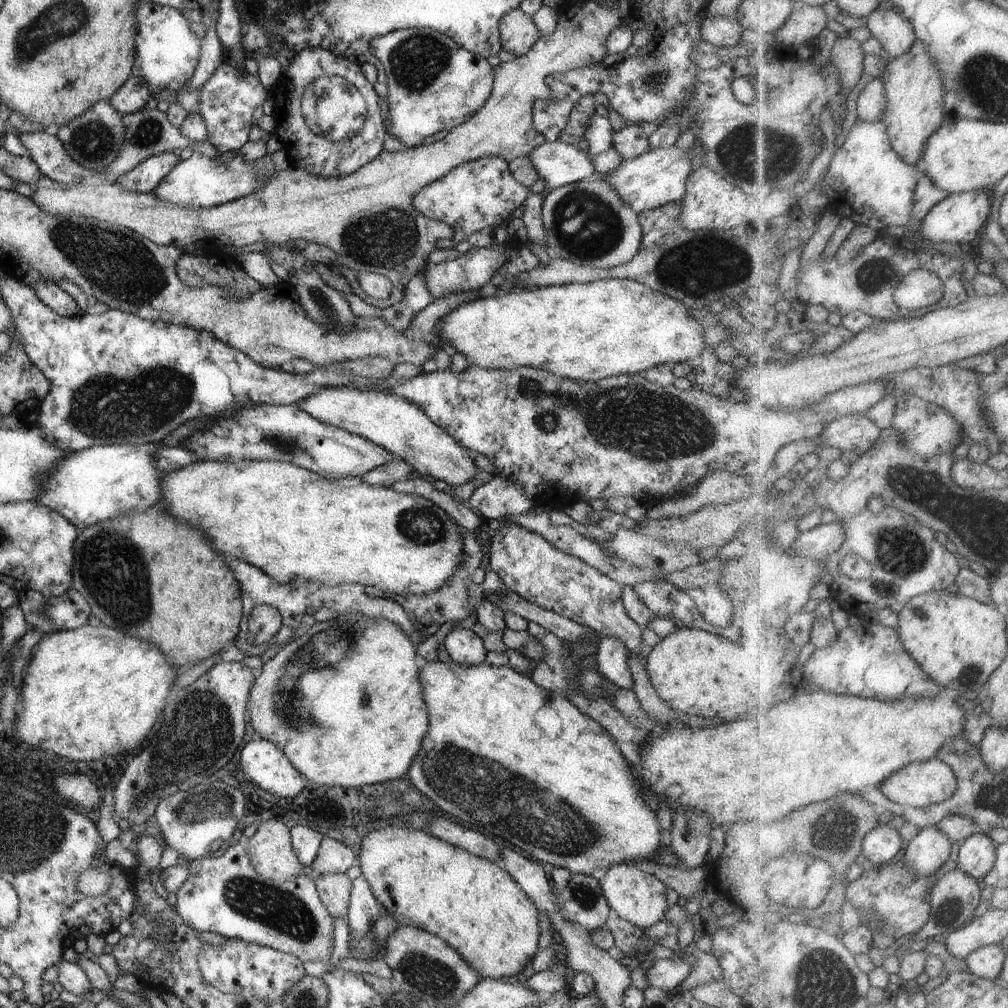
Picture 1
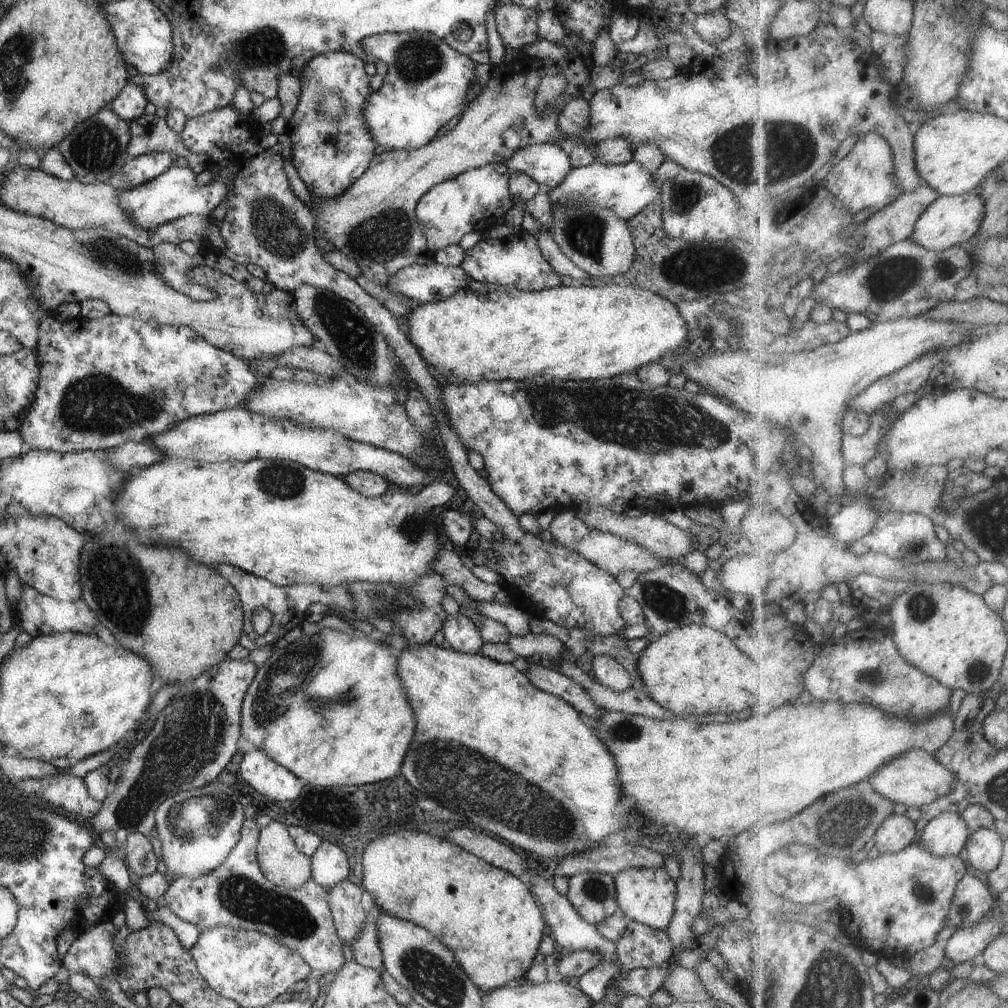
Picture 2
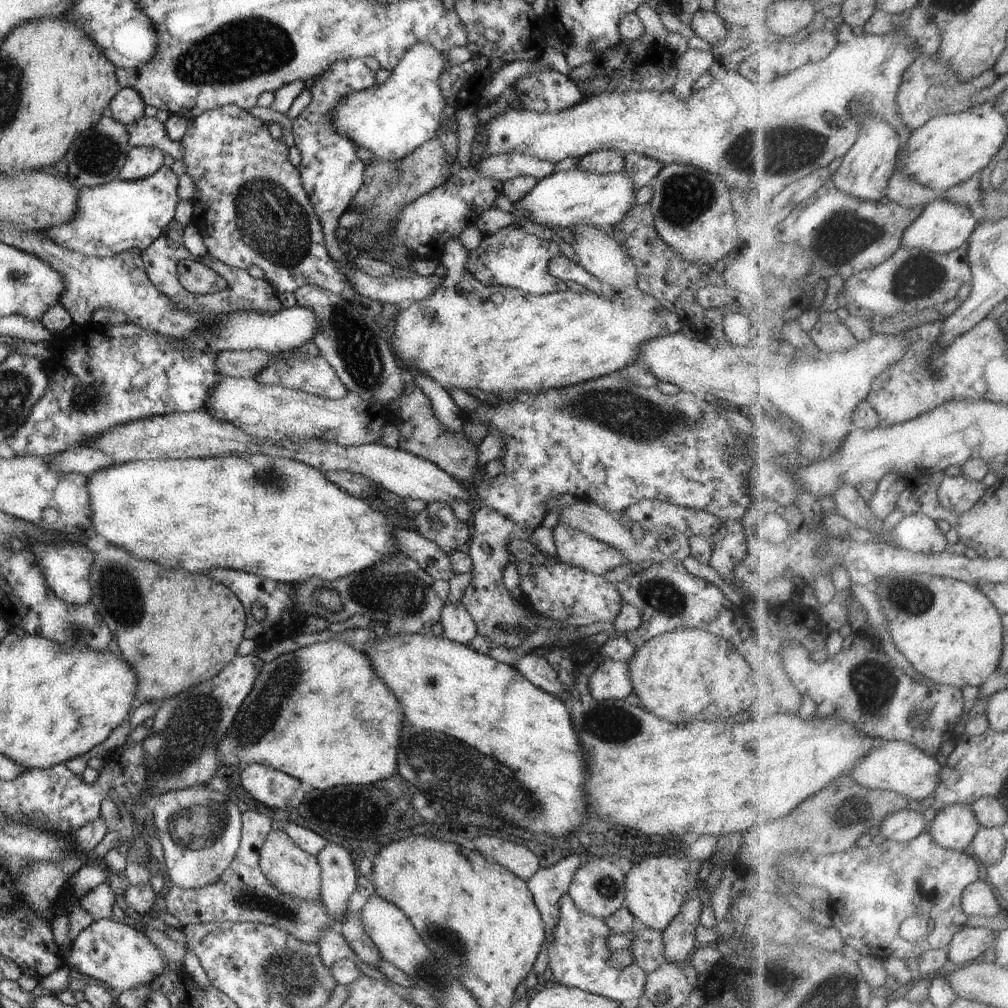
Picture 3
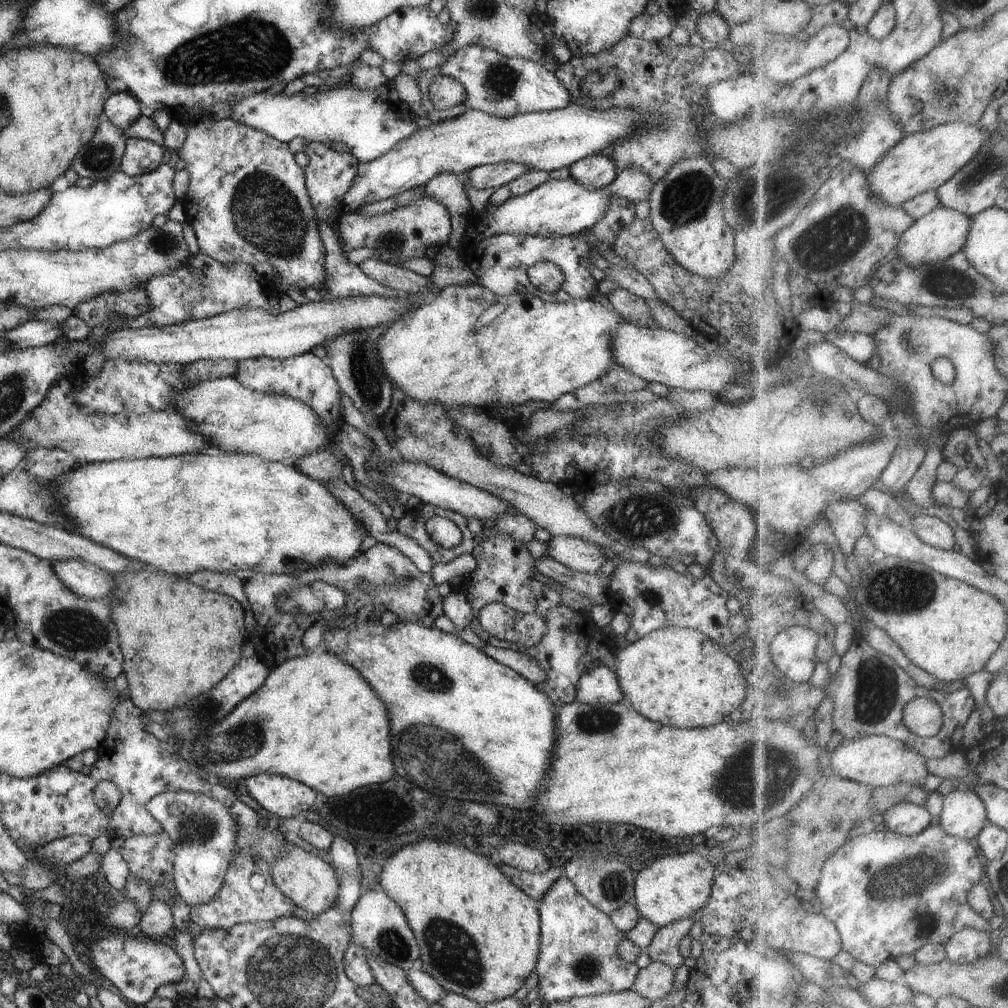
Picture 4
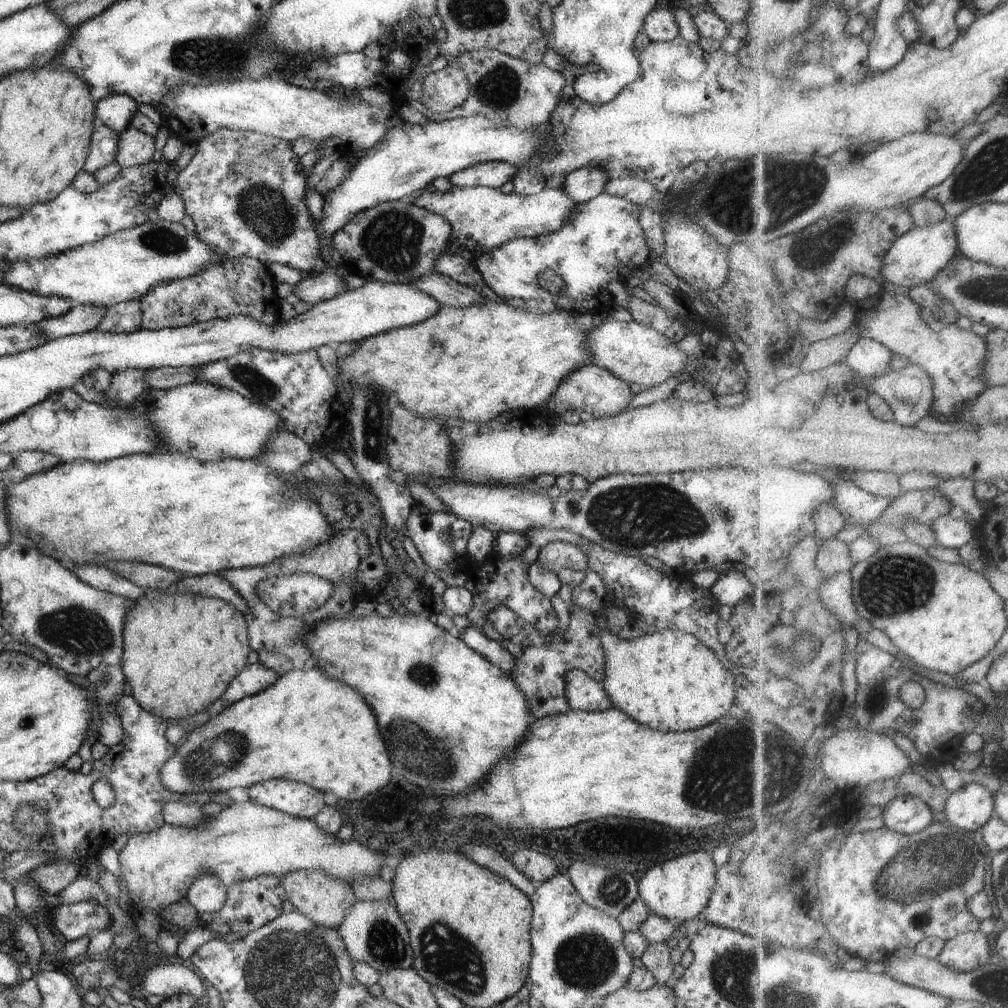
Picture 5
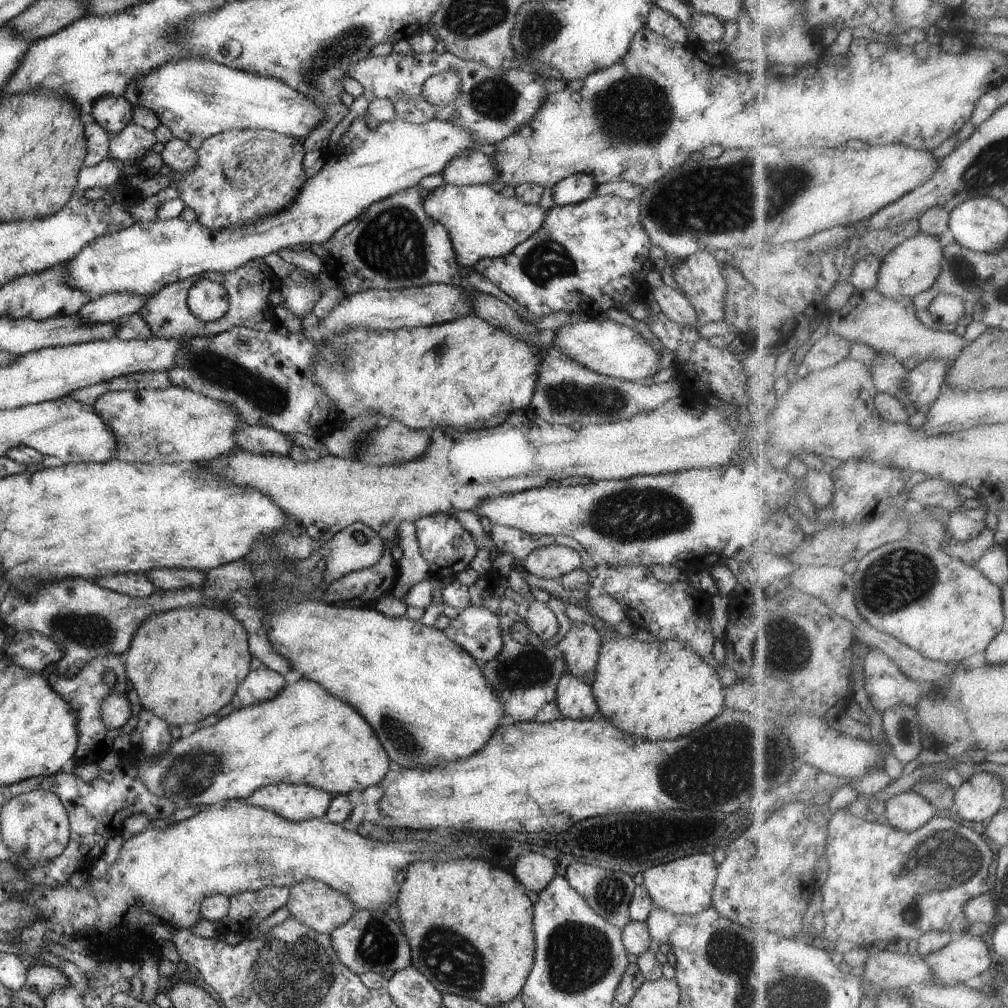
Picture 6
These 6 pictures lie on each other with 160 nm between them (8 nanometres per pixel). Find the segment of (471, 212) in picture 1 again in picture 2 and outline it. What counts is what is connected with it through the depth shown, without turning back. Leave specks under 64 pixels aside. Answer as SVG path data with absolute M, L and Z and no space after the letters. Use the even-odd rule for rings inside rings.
M493 163L469 169L428 190L418 200L415 216L426 234L431 255L458 244L462 236L472 230L482 234L492 226L504 224L508 211L515 204L510 194L508 166Z

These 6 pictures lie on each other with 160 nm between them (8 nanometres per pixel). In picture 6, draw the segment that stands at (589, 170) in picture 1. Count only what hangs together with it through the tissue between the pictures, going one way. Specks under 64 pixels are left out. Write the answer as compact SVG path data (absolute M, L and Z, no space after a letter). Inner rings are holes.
M460 152L441 173L445 184L489 185L498 178L489 152Z

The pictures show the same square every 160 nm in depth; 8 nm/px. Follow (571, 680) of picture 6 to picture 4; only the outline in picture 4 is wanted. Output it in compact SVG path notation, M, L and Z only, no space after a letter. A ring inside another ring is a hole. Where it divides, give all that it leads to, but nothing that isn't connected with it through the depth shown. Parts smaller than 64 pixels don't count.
M599 666L581 674L577 680L575 700L595 707L624 702L616 672Z

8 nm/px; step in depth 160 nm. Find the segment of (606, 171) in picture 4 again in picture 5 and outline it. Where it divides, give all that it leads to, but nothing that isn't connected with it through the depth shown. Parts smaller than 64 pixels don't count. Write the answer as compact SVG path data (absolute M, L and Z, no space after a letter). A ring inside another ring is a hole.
M581 168L569 172L561 190L572 197L574 204L582 204L598 196L606 186L609 178L601 168Z

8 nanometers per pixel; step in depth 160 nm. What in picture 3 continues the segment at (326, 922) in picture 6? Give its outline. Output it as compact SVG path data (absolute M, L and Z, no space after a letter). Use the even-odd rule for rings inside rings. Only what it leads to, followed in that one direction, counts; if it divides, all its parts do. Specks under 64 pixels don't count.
M271 830L259 850L259 867L264 876L285 895L301 901L321 898L321 868L318 859L301 849L285 832Z

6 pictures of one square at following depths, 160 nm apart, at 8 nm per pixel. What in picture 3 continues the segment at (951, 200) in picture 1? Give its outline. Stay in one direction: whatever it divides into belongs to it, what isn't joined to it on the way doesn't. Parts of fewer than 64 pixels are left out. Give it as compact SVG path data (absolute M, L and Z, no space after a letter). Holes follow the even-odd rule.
M940 196L936 202L926 206L924 214L905 232L903 246L948 254L969 242L980 223L969 206Z

